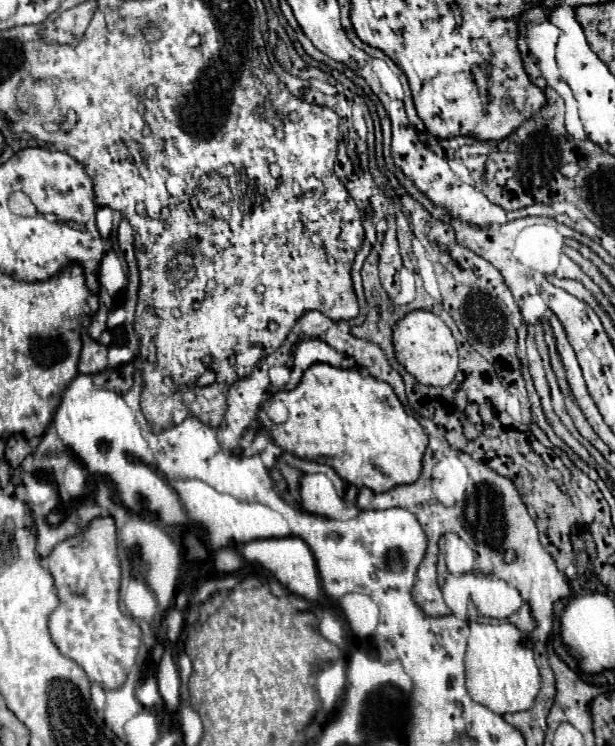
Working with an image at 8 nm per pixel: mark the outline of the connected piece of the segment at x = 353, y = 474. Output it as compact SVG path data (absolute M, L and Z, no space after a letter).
M324 363L312 365L304 371L300 383L294 389L276 391L270 401L282 401L288 407L288 421L280 425L272 423L266 415L266 407L260 409L258 421L282 451L288 451L300 459L330 465L346 483L352 483L356 487L368 487L376 493L384 493L396 485L414 483L420 477L428 435L422 431L420 423L404 411L390 385L370 375L364 377L356 367L338 369Z

